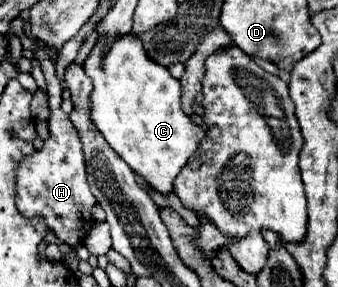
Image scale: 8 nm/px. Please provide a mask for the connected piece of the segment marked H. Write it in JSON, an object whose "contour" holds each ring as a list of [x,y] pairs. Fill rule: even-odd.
{"contour":[[[50,46],[34,52],[34,56],[42,64],[42,70],[44,70],[44,76],[48,82],[50,138],[44,140],[44,146],[40,150],[36,150],[32,156],[26,156],[20,162],[20,168],[16,174],[16,196],[18,196],[16,204],[24,216],[44,216],[46,226],[50,230],[54,230],[62,242],[74,246],[82,238],[86,238],[88,230],[94,224],[94,220],[90,216],[90,208],[96,204],[96,198],[90,192],[90,184],[86,180],[86,164],[84,164],[84,154],[80,148],[80,136],[76,136],[72,122],[60,110],[62,84],[56,78],[50,54],[52,54]]]}

